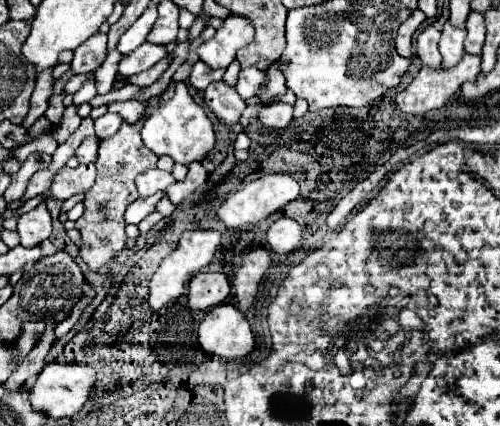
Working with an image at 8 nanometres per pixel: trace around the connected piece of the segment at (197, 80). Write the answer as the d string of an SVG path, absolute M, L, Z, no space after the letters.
M197 62L189 76L189 86L193 86L195 90L205 90L211 82L219 82L223 78L223 74L225 74L223 70L211 70L203 62Z

